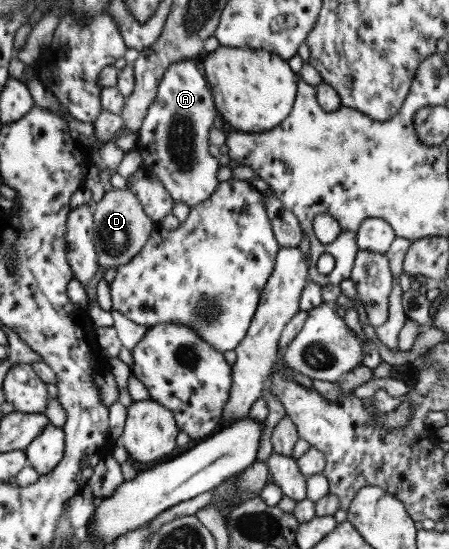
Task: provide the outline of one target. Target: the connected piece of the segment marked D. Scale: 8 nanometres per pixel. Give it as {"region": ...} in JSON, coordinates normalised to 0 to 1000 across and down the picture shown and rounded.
{"region":[[[249,342],[209,372],[207,443],[216,479],[223,485],[261,486],[285,477],[321,448],[345,410],[312,377],[312,370],[285,342]]]}

